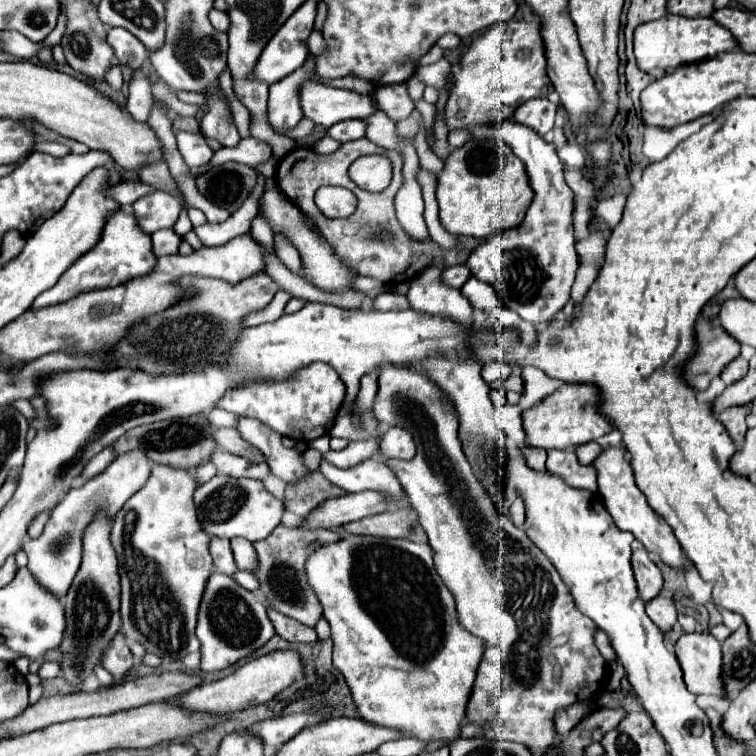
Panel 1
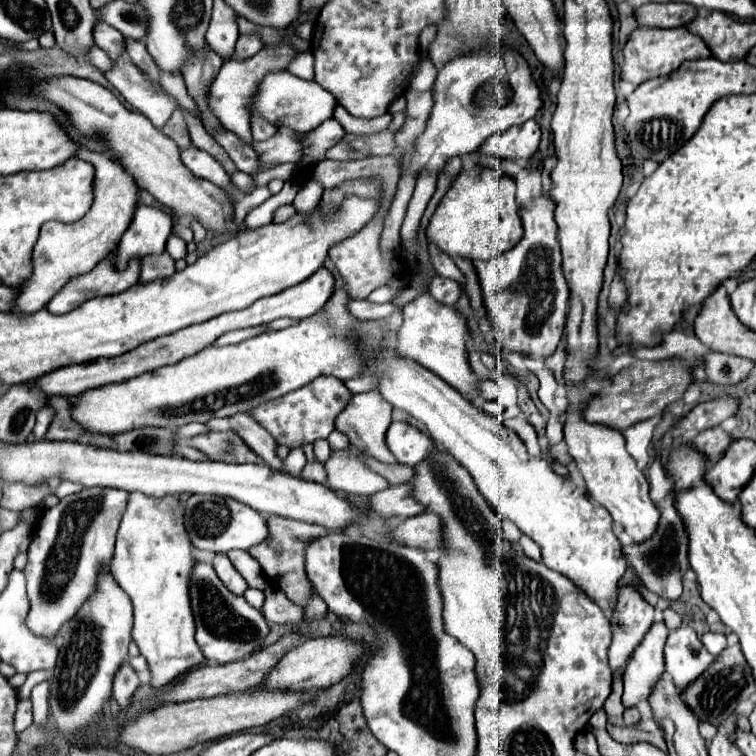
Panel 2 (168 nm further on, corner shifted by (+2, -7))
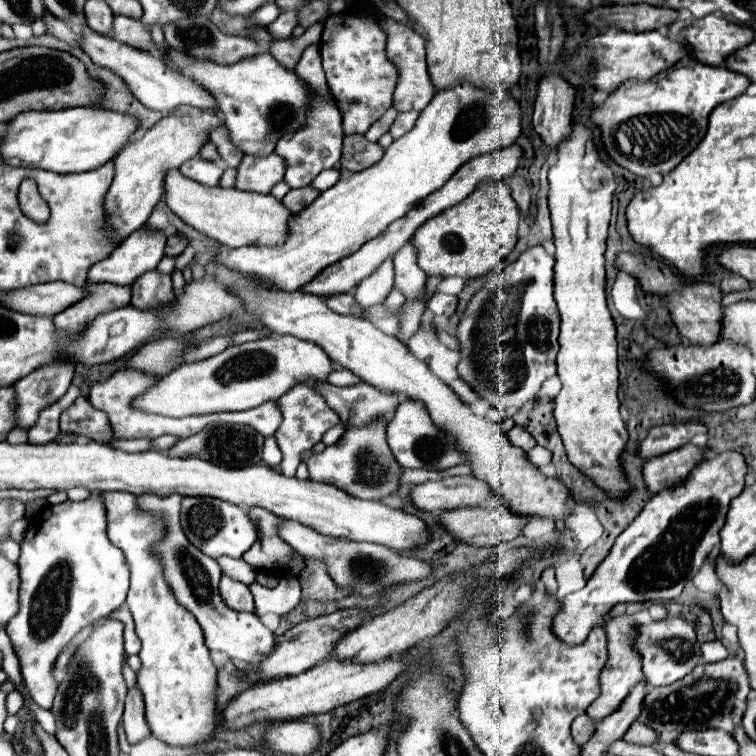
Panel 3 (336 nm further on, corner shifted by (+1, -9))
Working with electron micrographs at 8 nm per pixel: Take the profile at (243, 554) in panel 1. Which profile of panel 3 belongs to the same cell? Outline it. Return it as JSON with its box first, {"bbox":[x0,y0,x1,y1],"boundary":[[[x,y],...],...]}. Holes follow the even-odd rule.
{"bbox":[219,556,257,584],"boundary":[[[221,556],[219,566],[225,574],[229,574],[235,580],[241,580],[243,584],[253,584],[257,578],[257,570],[251,568],[249,564],[245,564],[243,558],[231,558],[231,556]]]}

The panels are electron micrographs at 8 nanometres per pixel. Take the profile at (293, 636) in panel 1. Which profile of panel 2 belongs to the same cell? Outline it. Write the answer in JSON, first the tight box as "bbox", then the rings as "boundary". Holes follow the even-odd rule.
{"bbox":[262,586,304,624],"boundary":[[[268,586],[264,590],[266,602],[262,606],[262,614],[268,622],[278,624],[298,624],[304,616],[302,606],[288,600],[288,596],[278,586]]]}

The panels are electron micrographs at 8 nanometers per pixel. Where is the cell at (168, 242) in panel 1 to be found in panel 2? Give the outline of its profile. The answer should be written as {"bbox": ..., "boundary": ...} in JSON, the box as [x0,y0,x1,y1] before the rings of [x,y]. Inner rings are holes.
{"bbox":[138,254,174,282],"boundary":[[[154,254],[152,258],[142,258],[140,262],[140,280],[138,282],[152,282],[158,278],[168,278],[172,276],[174,270],[174,260],[168,258],[168,254]]]}

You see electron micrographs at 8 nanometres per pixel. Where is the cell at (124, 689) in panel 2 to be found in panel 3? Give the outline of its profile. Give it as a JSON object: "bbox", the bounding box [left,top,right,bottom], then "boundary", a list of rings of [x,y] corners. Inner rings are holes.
{"bbox":[123,686,151,744],"boundary":[[[133,686],[127,692],[123,726],[125,726],[125,732],[127,732],[127,740],[131,744],[137,744],[137,742],[151,736],[151,730],[149,730],[147,720],[145,720],[145,704],[143,704],[143,696],[141,696],[139,686]]]}

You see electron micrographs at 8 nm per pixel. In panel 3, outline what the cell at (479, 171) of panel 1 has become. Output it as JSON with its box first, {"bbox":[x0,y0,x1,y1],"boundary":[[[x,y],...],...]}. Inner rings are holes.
{"bbox":[411,180,519,278],"boundary":[[[485,180],[473,196],[467,196],[457,206],[429,218],[417,228],[411,238],[417,248],[417,262],[427,274],[439,274],[443,278],[475,278],[489,274],[515,248],[519,218],[519,206],[511,198],[509,190],[497,180]]]}

